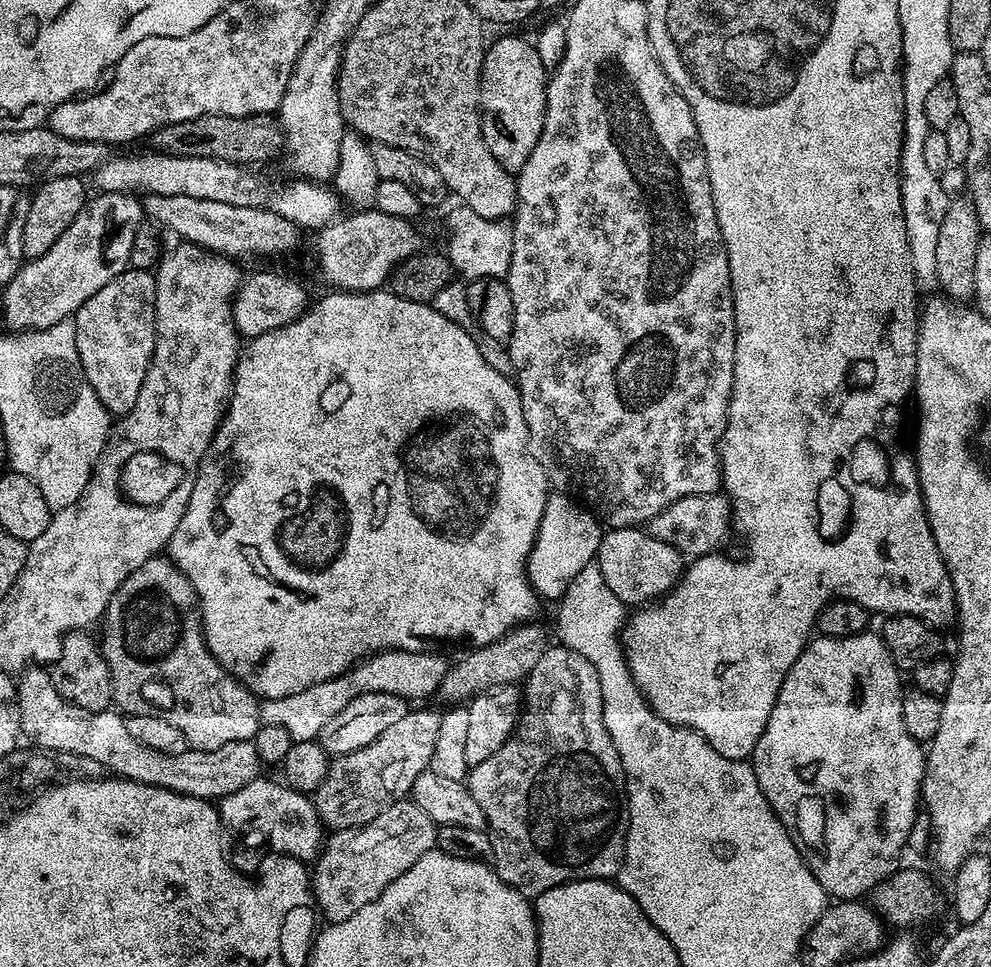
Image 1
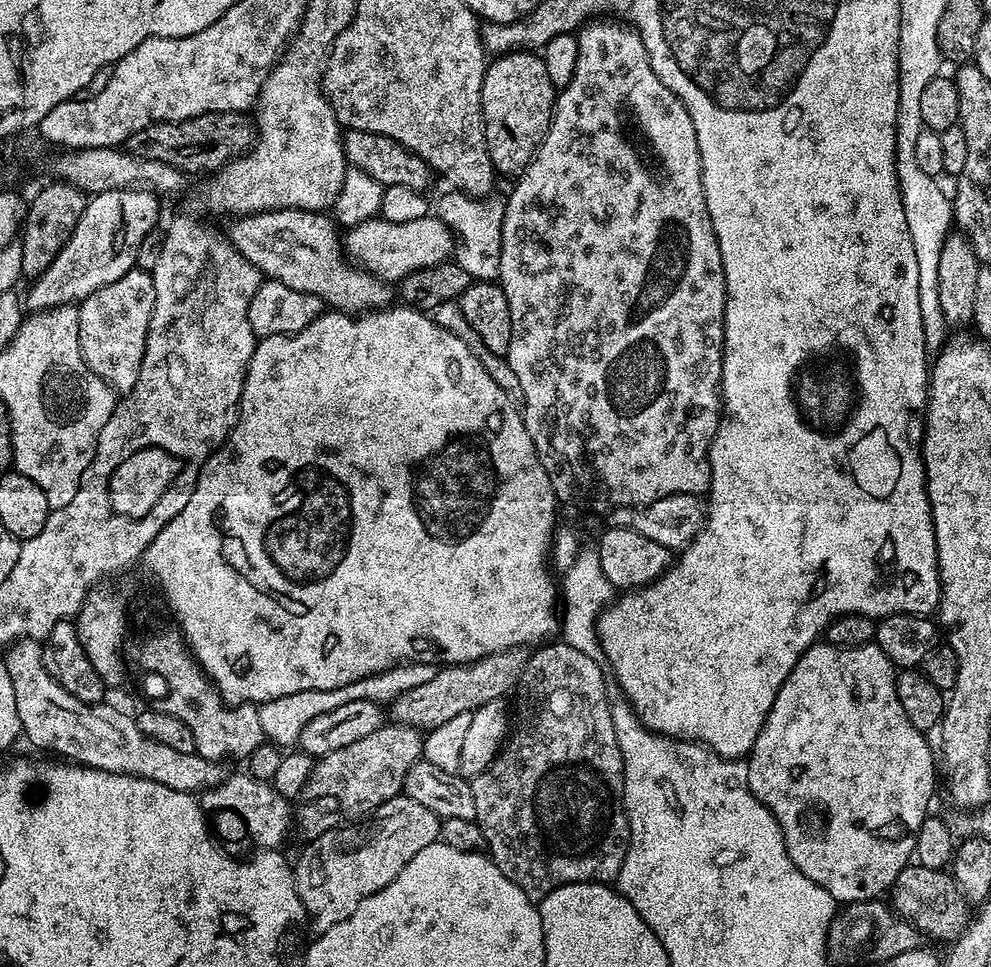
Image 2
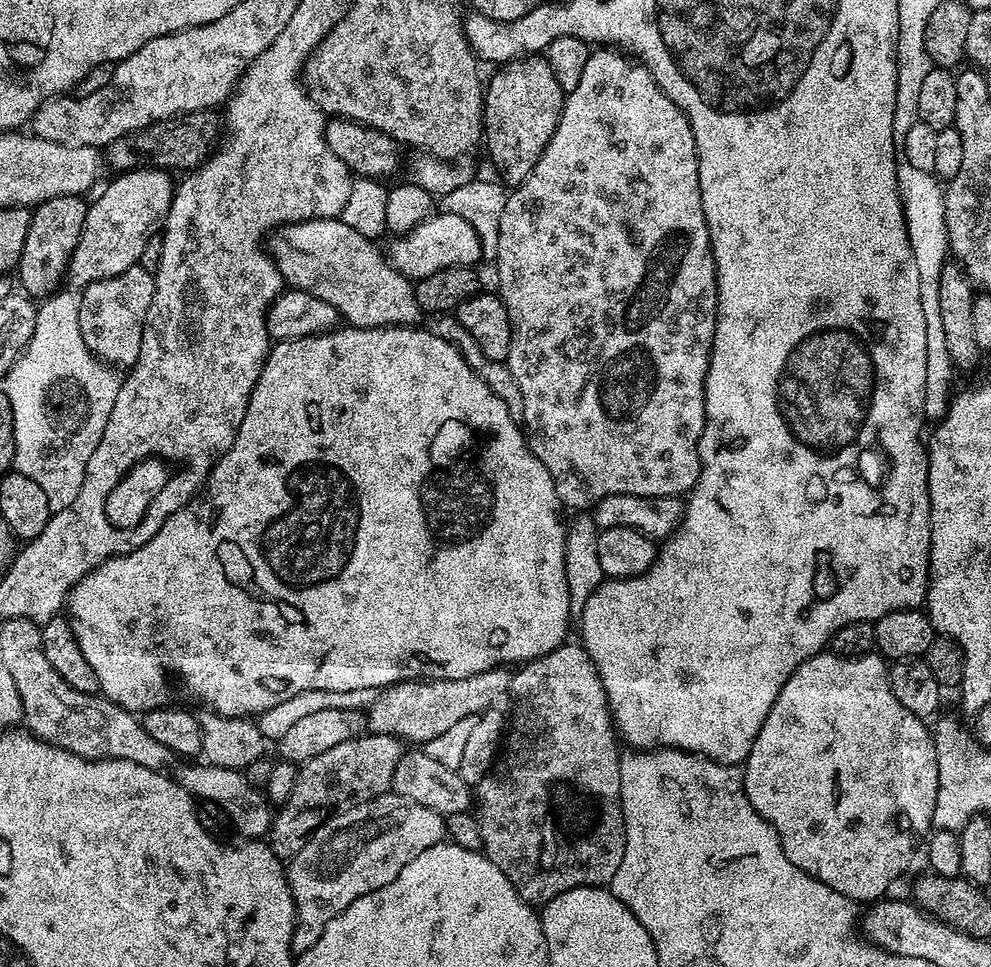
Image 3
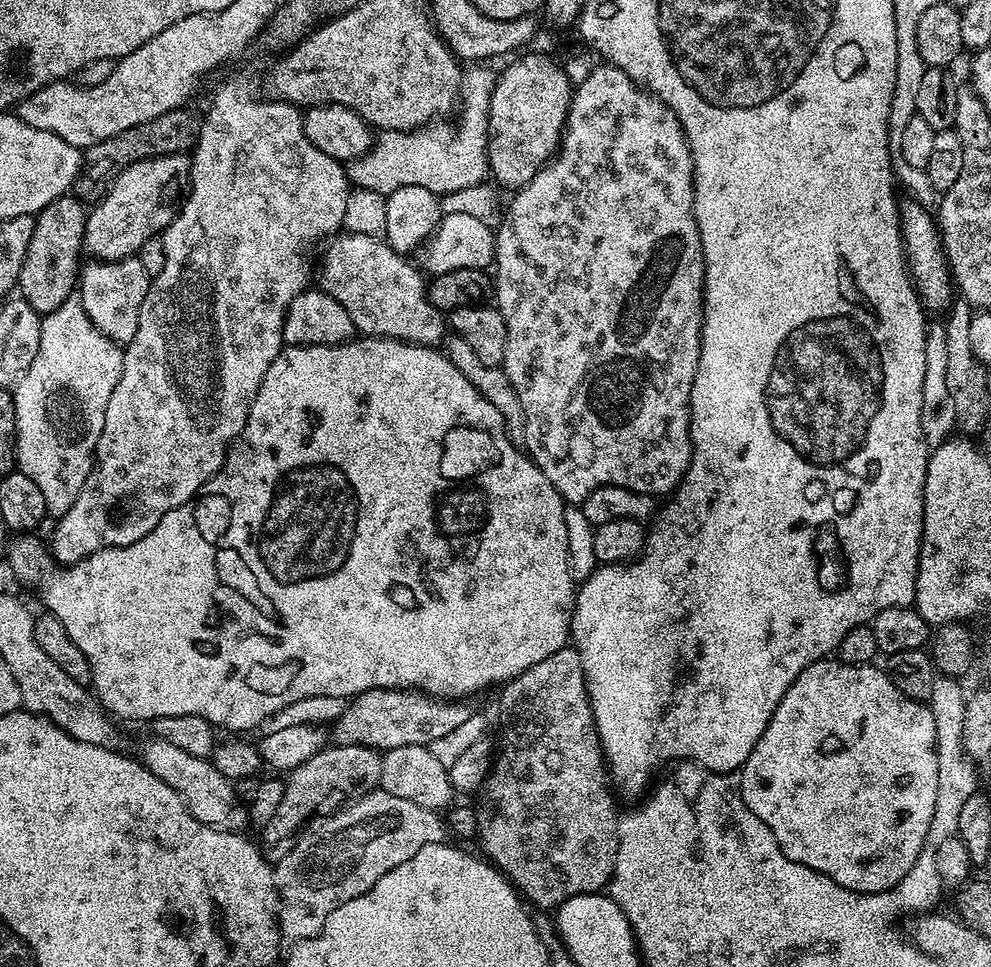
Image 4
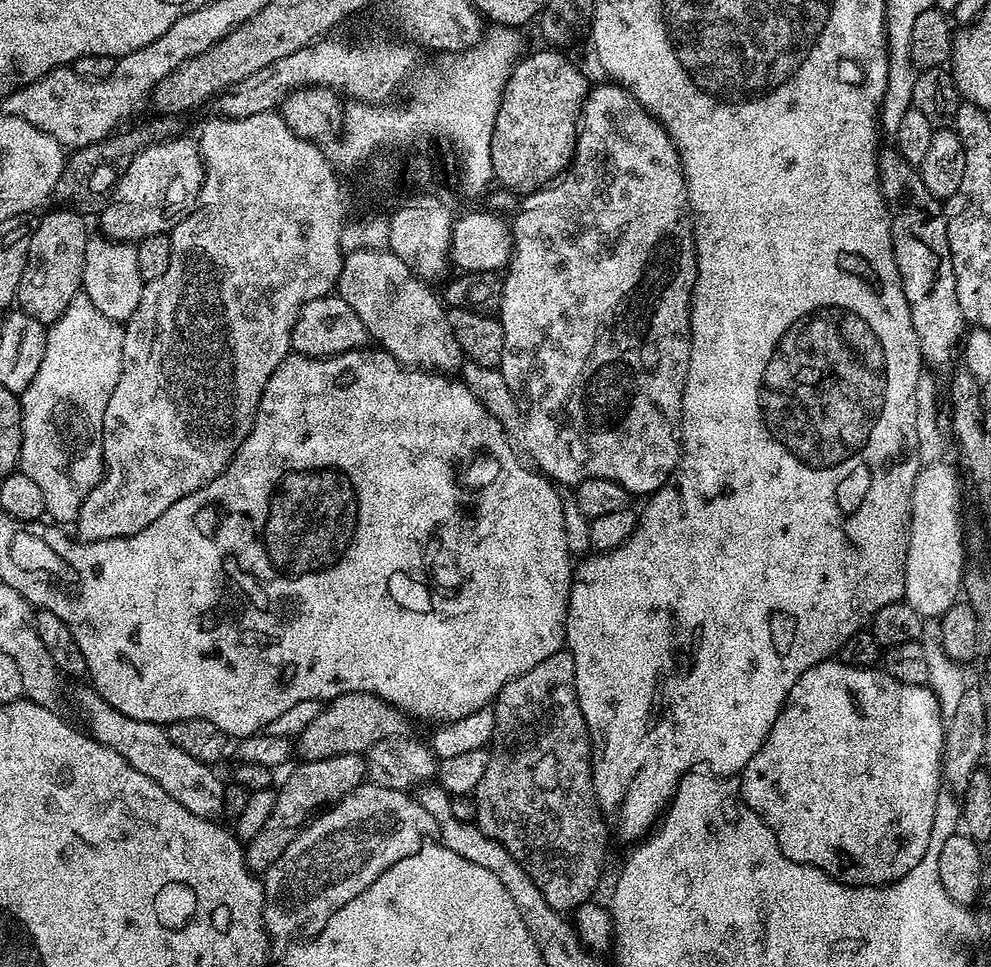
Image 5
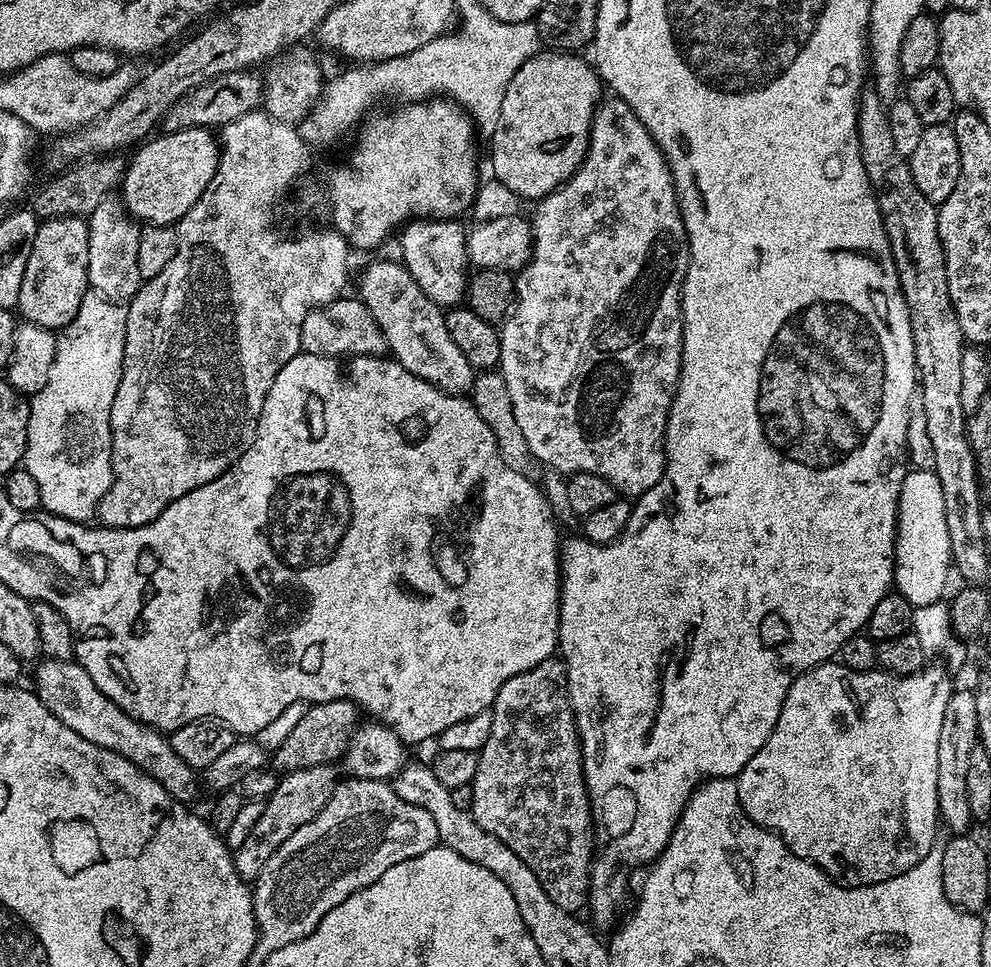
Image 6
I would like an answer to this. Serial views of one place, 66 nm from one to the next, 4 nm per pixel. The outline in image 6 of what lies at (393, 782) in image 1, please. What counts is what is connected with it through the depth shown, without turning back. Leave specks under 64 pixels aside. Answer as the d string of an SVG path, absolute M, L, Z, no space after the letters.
M323 764L322 766L309 766L306 770L294 770L280 776L278 786L274 794L270 794L264 801L262 815L258 817L258 823L250 830L246 842L234 849L236 869L240 879L245 882L254 882L262 874L262 866L270 862L270 858L298 830L298 826L306 826L310 818L314 818L330 802L330 794L334 794L336 785L340 783L342 776L336 764Z

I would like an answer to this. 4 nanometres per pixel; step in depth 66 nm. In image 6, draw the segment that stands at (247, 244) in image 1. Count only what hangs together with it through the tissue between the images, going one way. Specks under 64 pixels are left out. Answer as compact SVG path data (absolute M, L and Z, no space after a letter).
M380 258L360 276L358 299L374 314L374 320L388 343L388 352L410 374L438 386L452 396L468 394L478 375L477 369L466 362L466 354L458 350L450 330L446 330L445 309L422 292L403 263L391 258Z

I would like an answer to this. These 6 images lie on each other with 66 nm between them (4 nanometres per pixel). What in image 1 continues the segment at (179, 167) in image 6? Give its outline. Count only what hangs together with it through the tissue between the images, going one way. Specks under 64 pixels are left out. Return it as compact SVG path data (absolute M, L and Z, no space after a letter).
M100 192L96 197L89 199L83 210L78 214L78 218L74 218L74 222L70 222L70 226L66 226L66 230L62 234L62 238L58 238L58 242L54 242L54 246L50 246L50 250L46 250L46 254L42 254L37 260L29 260L14 274L14 278L10 278L10 282L3 285L4 292L4 324L5 329L11 330L13 333L26 332L38 328L49 328L58 322L69 319L82 306L82 302L86 302L86 298L94 298L94 294L98 294L98 290L102 290L102 286L106 286L106 282L110 282L118 274L122 274L125 268L129 267L128 259L130 258L130 246L134 244L134 234L138 232L145 223L143 203L135 195L127 192Z

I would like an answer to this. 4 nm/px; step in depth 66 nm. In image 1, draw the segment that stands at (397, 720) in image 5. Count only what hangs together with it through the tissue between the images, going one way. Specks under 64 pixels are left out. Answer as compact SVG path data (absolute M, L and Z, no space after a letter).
M529 622L521 627L513 628L502 638L489 644L473 647L457 664L453 663L448 669L446 678L442 678L439 699L449 700L452 706L472 700L478 694L503 684L519 685L527 680L530 670L538 663L538 658L550 647L550 636L539 628L539 623Z

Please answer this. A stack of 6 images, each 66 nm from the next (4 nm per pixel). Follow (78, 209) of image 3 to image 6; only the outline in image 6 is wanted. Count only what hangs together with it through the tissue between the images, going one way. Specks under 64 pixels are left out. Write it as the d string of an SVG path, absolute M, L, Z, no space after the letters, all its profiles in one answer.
M63 216L44 220L38 234L34 234L34 246L26 275L22 278L22 291L18 294L16 308L27 323L43 328L63 330L76 317L82 300L90 291L88 263L90 262L90 234L87 219L79 216Z

